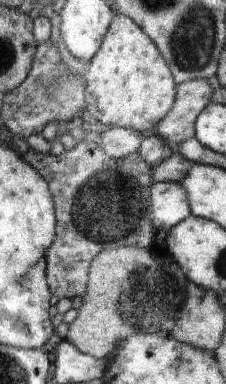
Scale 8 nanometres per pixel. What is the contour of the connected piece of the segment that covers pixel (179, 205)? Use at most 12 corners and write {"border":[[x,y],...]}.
{"border":[[179,183],[150,189],[150,221],[163,237],[192,214]]}

